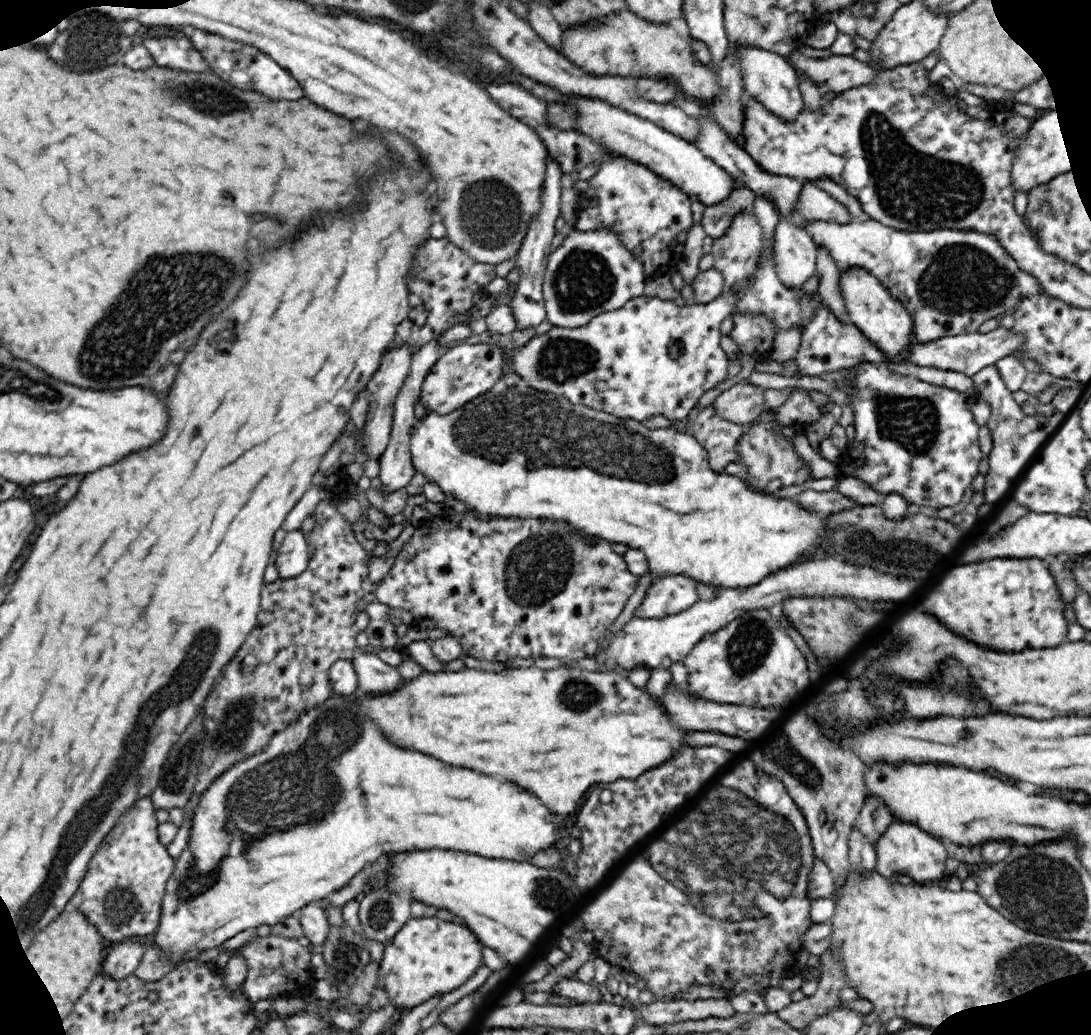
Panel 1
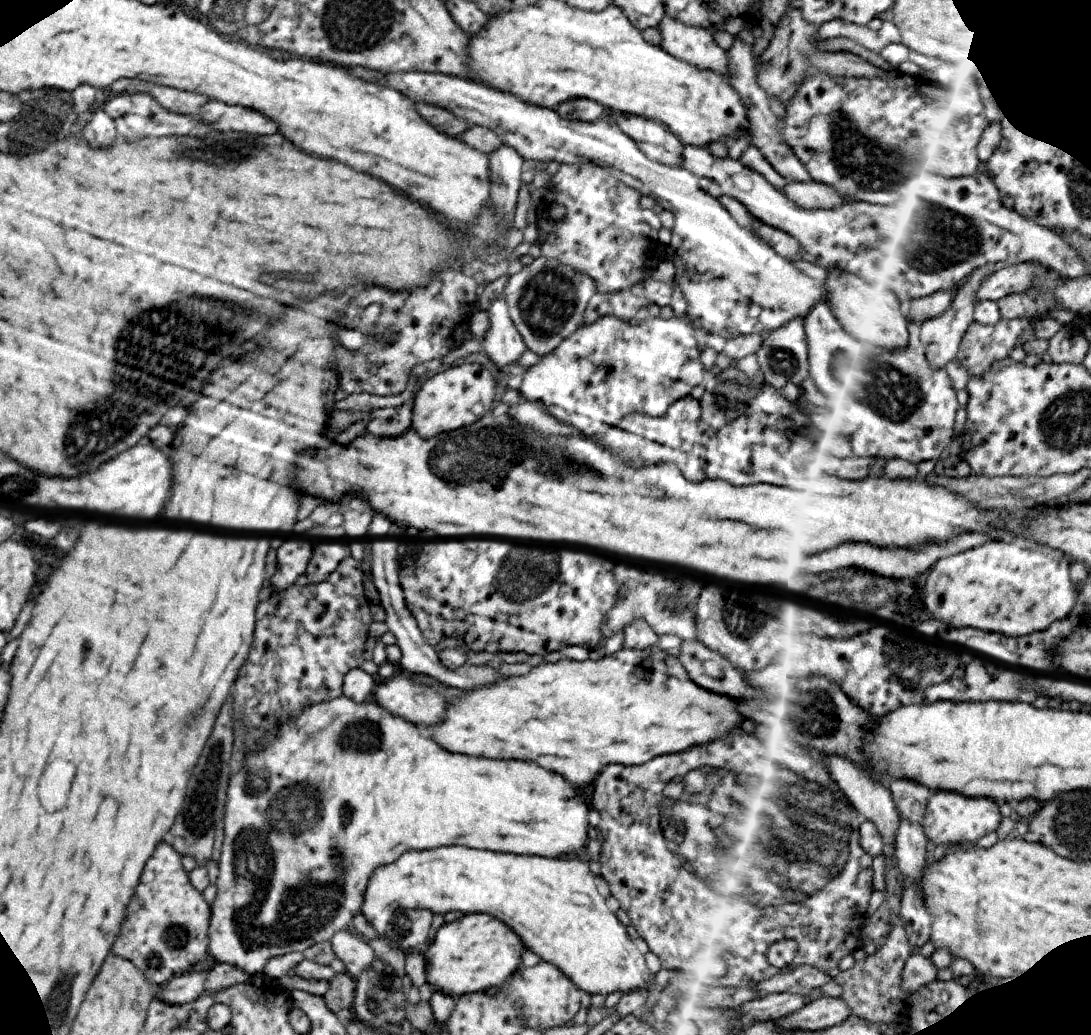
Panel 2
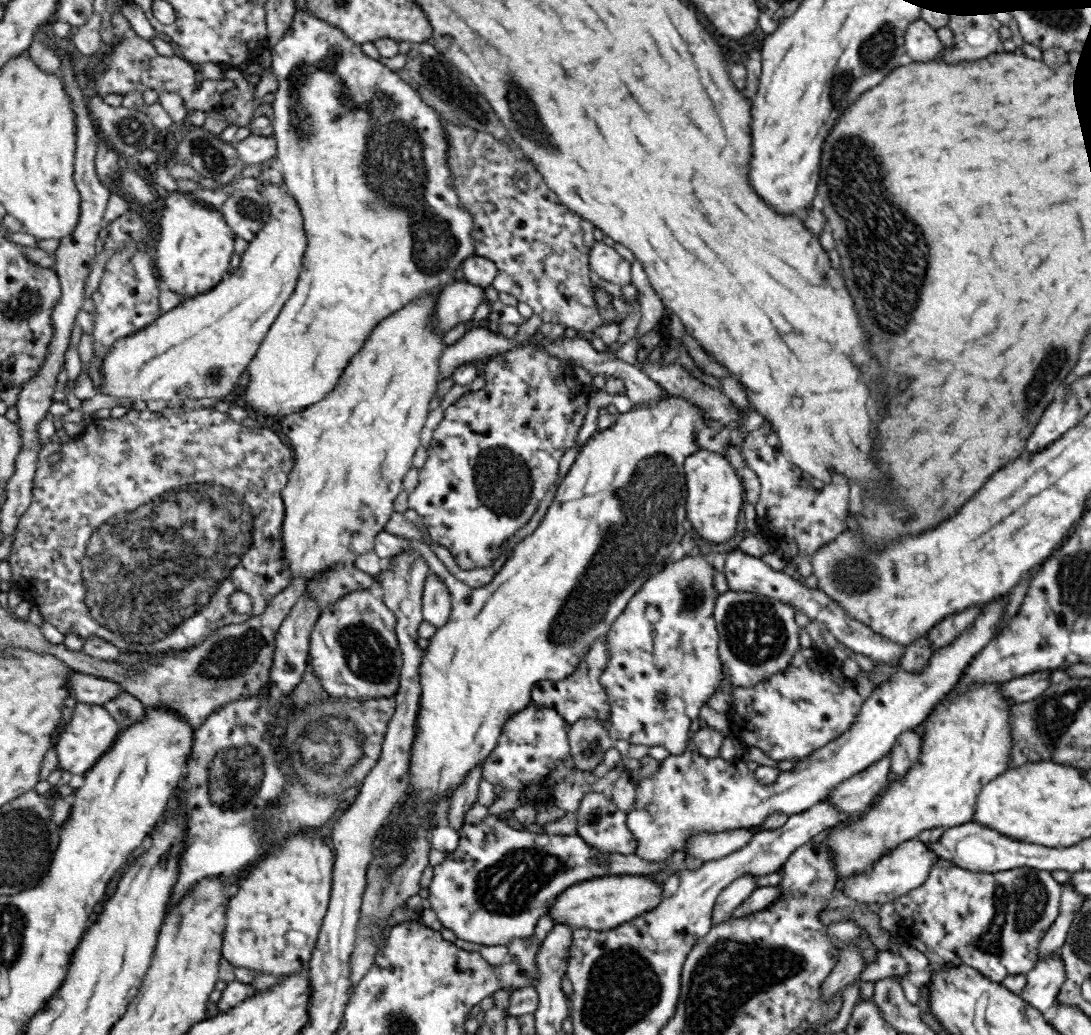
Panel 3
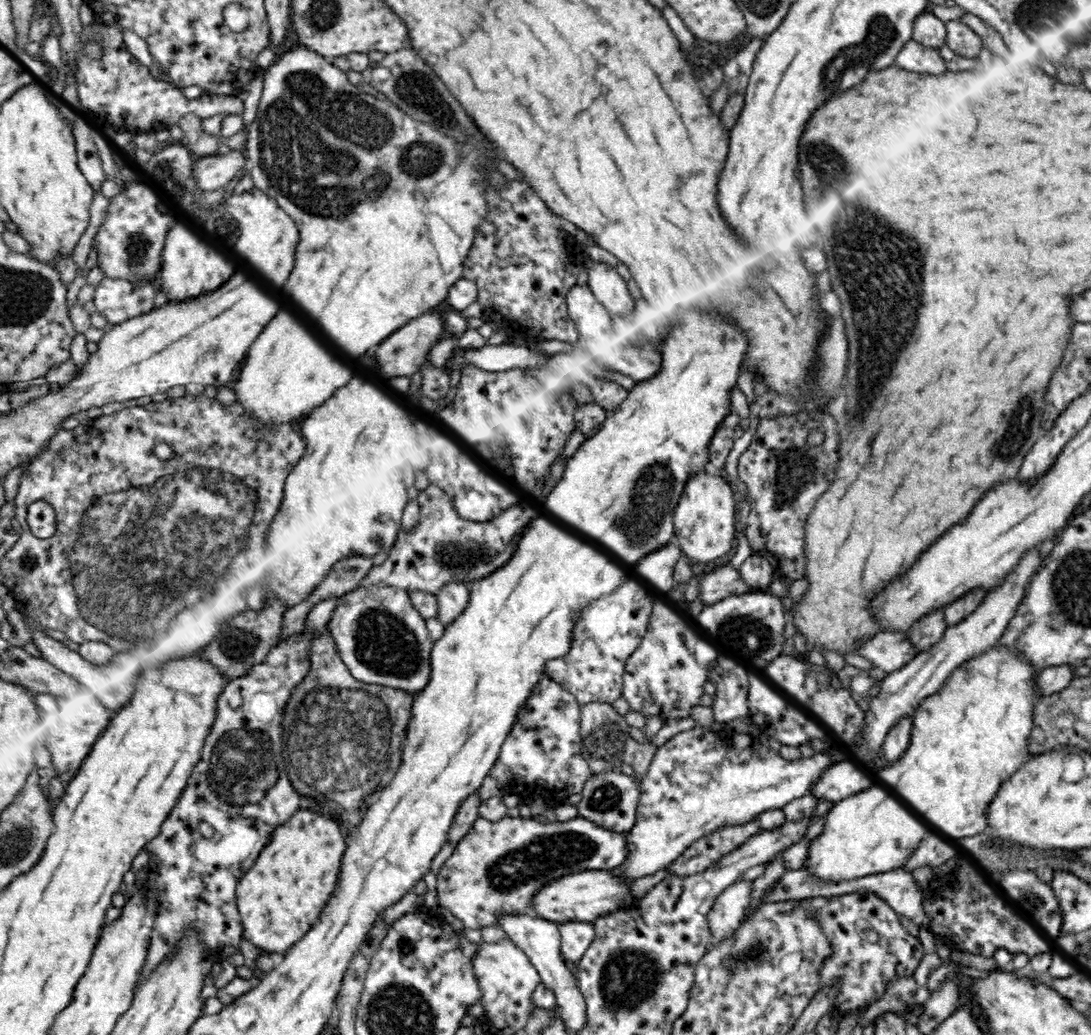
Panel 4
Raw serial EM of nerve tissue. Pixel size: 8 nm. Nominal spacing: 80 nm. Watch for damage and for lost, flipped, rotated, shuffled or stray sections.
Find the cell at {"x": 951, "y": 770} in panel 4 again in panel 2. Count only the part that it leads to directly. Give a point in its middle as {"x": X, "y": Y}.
{"x": 546, "y": 53}

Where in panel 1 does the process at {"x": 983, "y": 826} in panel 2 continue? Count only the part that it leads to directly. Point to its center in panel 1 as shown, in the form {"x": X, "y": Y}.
{"x": 903, "y": 848}

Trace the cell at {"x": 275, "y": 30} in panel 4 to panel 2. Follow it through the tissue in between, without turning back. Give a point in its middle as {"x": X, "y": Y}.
{"x": 180, "y": 988}

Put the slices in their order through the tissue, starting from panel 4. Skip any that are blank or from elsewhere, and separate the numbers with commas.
4, 2, 3, 1

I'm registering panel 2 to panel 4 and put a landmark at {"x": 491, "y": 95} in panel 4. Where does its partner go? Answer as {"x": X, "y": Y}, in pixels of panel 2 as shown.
{"x": 172, "y": 746}

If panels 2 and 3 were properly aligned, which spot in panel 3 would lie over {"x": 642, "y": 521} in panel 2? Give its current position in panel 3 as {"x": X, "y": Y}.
{"x": 522, "y": 620}

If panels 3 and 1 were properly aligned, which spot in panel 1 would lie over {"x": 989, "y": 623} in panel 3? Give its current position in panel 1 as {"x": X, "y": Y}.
{"x": 486, "y": 68}

